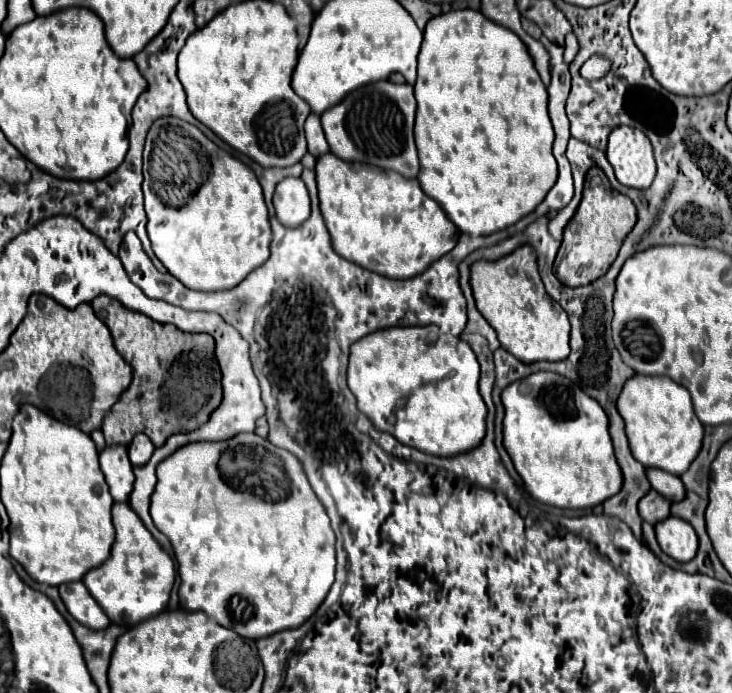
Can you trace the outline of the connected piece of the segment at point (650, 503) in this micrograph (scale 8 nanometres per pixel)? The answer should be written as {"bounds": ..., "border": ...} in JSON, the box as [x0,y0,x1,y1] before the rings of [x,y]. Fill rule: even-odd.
{"bounds":[639,489,671,525],"border":[[[653,489],[639,501],[639,515],[643,517],[643,521],[647,521],[651,525],[665,521],[669,517],[669,509],[671,509],[671,501],[661,497]]]}

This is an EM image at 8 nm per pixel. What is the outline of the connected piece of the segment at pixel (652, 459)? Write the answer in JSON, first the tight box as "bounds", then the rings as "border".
{"bounds":[617,375,703,475],"border":[[[635,375],[625,383],[619,395],[617,409],[625,419],[625,433],[631,445],[631,453],[645,467],[663,469],[673,475],[685,473],[701,449],[703,425],[693,413],[689,391],[669,377],[645,377]]]}

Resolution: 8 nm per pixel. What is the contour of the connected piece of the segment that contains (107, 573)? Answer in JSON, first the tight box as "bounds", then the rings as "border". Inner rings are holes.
{"bounds":[83,503,175,627],"border":[[[129,503],[113,505],[113,527],[115,543],[109,559],[105,561],[105,565],[87,573],[83,577],[83,583],[93,595],[93,599],[101,605],[111,623],[133,627],[165,611],[175,583],[175,565],[169,553],[153,539],[153,535],[139,521],[137,513],[129,509]]]}

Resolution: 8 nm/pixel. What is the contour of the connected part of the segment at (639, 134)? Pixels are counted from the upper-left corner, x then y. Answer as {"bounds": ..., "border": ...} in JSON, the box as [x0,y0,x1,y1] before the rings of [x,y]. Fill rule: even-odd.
{"bounds":[607,127,655,189],"border":[[[615,127],[609,135],[609,145],[607,145],[607,159],[615,169],[615,177],[621,185],[625,187],[635,187],[635,189],[645,189],[653,183],[655,179],[655,159],[653,159],[653,147],[651,141],[645,137],[643,131],[635,127]]]}

